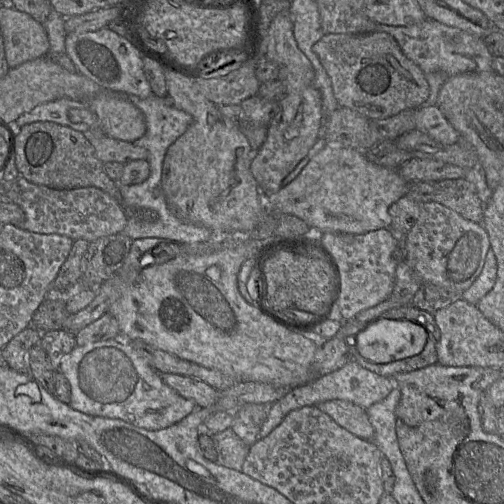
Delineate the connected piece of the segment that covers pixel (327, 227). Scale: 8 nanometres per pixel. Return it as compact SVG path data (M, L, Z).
M323 143L320 145L320 149L313 155L308 164L303 168L300 174L289 184L281 187L276 193L265 197L265 205L267 205L271 210L274 210L281 214L289 214L296 216L303 220L310 228L315 232L334 232L334 233L344 233L344 234L364 234L367 232L379 230L379 229L389 229L392 223L392 217L389 213L389 208L392 204L396 203L398 199L406 195L410 184L405 181L398 170L385 168L370 162L364 151L342 147L340 145Z

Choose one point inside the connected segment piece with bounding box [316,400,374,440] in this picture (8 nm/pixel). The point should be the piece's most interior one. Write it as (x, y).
(353, 418)

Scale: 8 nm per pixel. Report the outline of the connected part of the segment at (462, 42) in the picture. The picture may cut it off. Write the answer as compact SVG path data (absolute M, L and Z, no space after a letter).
M427 18L409 26L376 24L374 32L385 32L392 36L404 55L419 66L423 73L443 72L450 77L462 73L493 71L494 56L488 50L484 36L478 36Z

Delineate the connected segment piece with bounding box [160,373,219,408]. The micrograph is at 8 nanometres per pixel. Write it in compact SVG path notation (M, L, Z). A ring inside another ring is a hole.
M170 373L160 375L162 380L179 395L193 401L196 408L211 408L217 400L219 391L203 381Z

